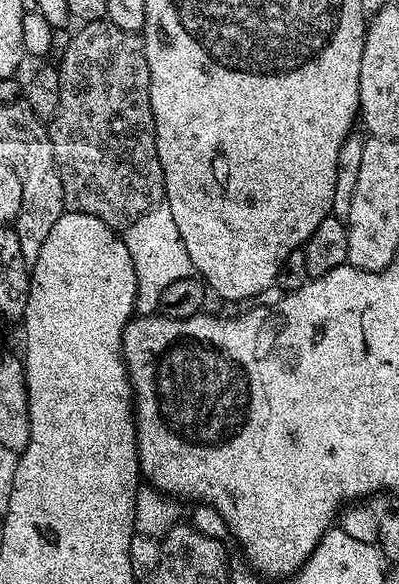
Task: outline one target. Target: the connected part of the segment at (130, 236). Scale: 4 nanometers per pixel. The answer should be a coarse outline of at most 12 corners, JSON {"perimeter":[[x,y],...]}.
{"perimeter":[[168,206],[123,239],[135,266],[136,311],[154,315],[163,290],[194,275]]}

